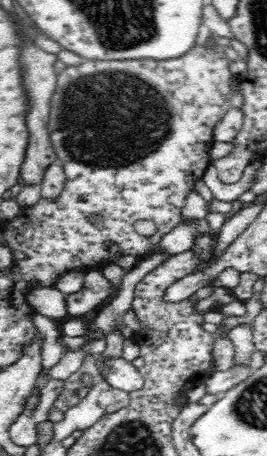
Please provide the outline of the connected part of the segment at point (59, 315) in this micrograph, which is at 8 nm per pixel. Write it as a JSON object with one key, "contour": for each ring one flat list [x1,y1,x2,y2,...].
{"contour":[[36,280,30,282,25,291,25,303,57,324,69,317,65,304,65,293,55,285,46,286]]}

